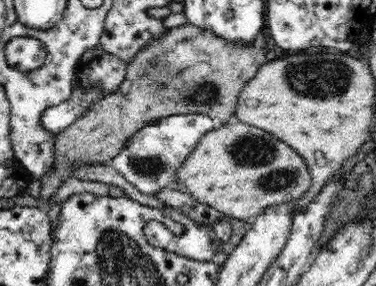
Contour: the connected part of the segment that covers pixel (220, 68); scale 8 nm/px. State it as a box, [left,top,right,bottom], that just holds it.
[36,24,266,202]

